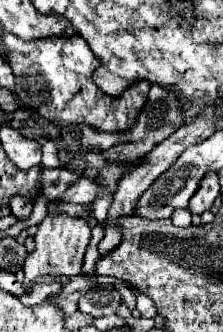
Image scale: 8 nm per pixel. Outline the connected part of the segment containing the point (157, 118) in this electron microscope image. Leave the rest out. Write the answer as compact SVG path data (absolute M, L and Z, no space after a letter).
M151 84L151 90L149 90L149 96L147 96L147 102L145 106L141 108L141 114L137 116L135 124L127 130L123 130L121 134L127 138L127 142L123 144L117 144L117 146L111 146L109 150L105 150L105 158L113 164L109 164L109 168L105 166L101 170L101 174L97 176L99 182L107 184L109 186L109 192L107 194L101 194L95 202L93 202L93 216L97 218L97 222L105 224L107 220L107 212L109 212L109 206L111 206L111 196L115 192L115 184L117 180L113 180L113 172L117 168L117 162L119 160L125 160L125 162L133 162L137 158L143 158L143 154L149 154L159 142L163 142L167 136L171 136L175 130L179 130L179 126L183 126L183 110L179 110L179 98L175 98L175 94L163 90L163 86L155 86Z

